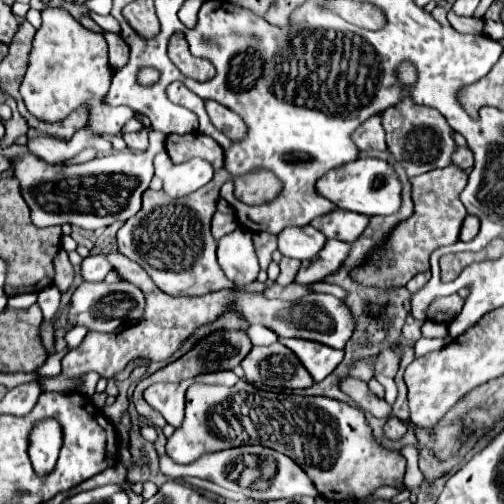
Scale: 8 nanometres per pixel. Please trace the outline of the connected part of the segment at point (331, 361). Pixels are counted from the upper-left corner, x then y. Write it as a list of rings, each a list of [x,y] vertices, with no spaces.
[[[280,339],[280,343],[284,343],[288,349],[296,353],[296,357],[302,361],[302,365],[308,369],[316,383],[328,377],[344,357],[344,351],[308,339]]]

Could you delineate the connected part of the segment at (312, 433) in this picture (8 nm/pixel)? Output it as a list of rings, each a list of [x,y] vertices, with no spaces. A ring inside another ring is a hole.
[[[240,379],[234,387],[222,385],[190,385],[186,393],[186,417],[182,425],[168,437],[166,453],[180,465],[188,465],[202,457],[204,453],[214,453],[240,445],[264,445],[276,449],[290,459],[294,459],[306,475],[312,479],[318,495],[328,501],[360,501],[376,491],[380,485],[396,485],[402,489],[400,481],[404,477],[406,459],[398,453],[390,453],[378,447],[372,439],[372,431],[364,419],[364,413],[358,407],[348,403],[328,399],[328,397],[304,397],[304,395],[278,395],[274,391],[264,391],[254,387],[252,383]],[[250,411],[268,411],[268,417],[262,419],[262,433],[250,419]]]

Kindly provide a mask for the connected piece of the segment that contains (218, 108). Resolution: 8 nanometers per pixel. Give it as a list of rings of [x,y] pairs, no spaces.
[[[206,101],[206,109],[208,109],[208,115],[210,115],[210,121],[220,131],[224,131],[230,139],[242,141],[246,137],[248,127],[244,125],[240,115],[236,115],[234,111],[230,111],[228,107],[224,107],[224,105],[216,103],[216,101]]]

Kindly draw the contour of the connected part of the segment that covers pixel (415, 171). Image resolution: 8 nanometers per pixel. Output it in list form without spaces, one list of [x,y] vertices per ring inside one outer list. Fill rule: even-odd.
[[[400,101],[398,105],[386,109],[382,113],[382,125],[386,129],[386,143],[388,151],[406,167],[406,173],[410,177],[416,177],[420,173],[428,173],[432,169],[442,169],[448,163],[452,165],[452,153],[456,151],[454,141],[454,129],[448,125],[442,113],[438,113],[432,107],[420,107],[414,101]]]

